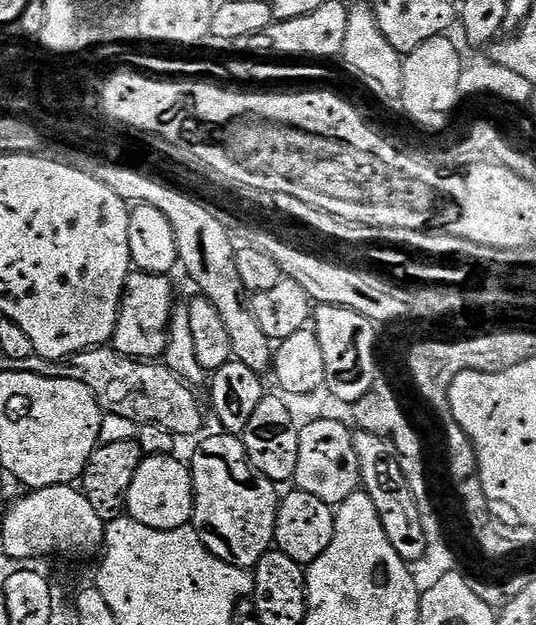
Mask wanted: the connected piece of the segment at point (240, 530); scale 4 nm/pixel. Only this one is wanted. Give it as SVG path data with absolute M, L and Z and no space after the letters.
M218 434L200 438L199 448L189 458L195 490L191 523L204 545L221 561L254 569L264 553L272 550L281 491L269 477L253 469L238 434Z

